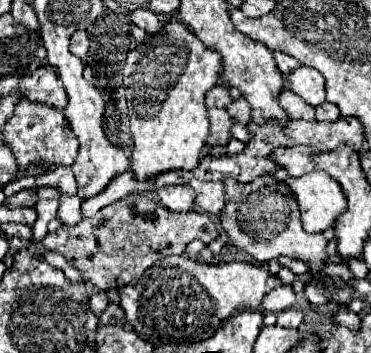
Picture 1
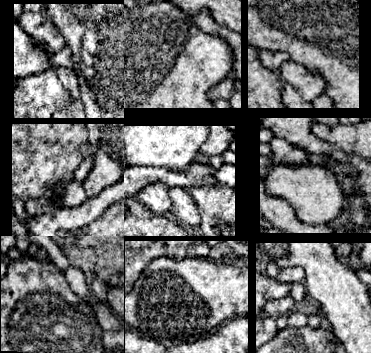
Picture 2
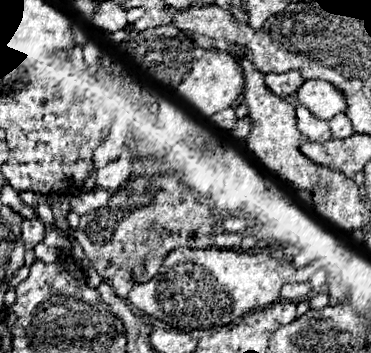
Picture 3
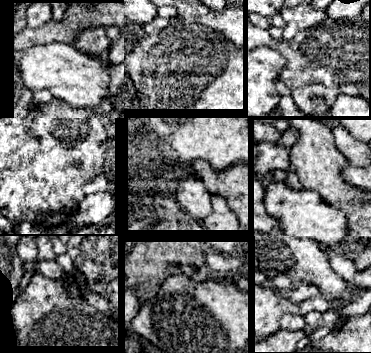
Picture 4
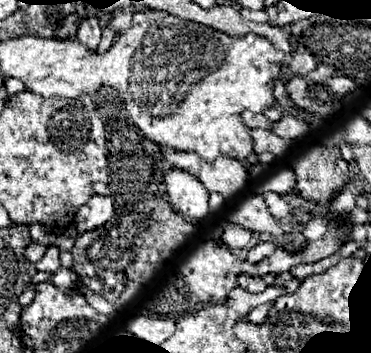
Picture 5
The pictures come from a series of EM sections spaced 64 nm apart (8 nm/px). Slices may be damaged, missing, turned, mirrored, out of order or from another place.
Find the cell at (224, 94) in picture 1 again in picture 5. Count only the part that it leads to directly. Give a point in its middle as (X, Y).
(252, 120)

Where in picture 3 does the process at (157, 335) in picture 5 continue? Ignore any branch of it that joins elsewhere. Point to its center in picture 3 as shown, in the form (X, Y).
(169, 342)

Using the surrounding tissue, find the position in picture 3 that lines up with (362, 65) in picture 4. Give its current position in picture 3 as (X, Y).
(335, 48)

